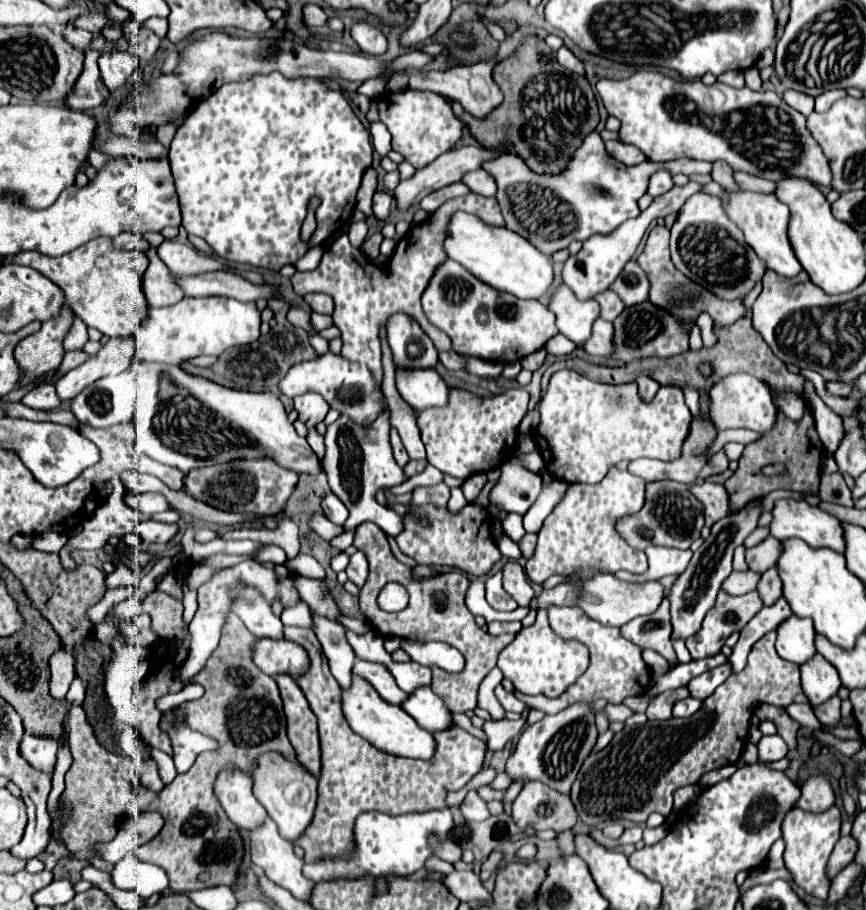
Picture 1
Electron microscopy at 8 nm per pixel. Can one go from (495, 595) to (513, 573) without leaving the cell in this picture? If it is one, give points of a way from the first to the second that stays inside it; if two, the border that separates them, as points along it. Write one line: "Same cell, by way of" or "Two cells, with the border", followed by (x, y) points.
Two cells, with the border (501, 571), (503, 573), (502, 585), (504, 589), (509, 596), (512, 596), (513, 600), (516, 600), (519, 606)

